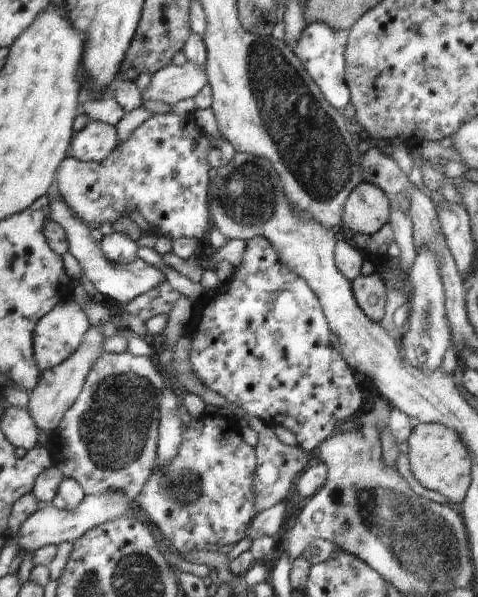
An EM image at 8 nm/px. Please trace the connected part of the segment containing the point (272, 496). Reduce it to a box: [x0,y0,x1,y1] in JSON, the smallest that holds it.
[245,416,315,512]

